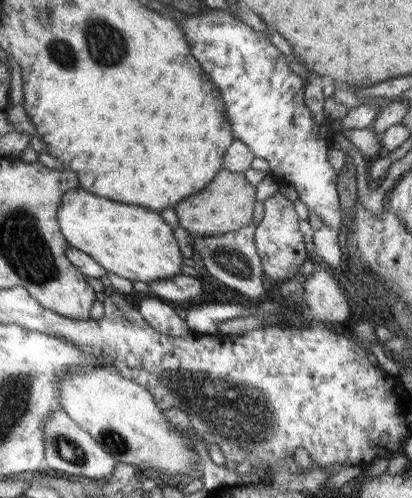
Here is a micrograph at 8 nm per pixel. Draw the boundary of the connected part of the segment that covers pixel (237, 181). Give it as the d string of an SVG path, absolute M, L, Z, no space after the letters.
M222 168L200 192L197 192L194 196L190 195L190 198L186 198L186 200L182 200L176 206L176 214L180 218L179 226L188 230L191 236L196 235L197 237L207 238L211 236L227 236L251 223L255 202L257 202L256 187L246 179L244 173L233 173Z

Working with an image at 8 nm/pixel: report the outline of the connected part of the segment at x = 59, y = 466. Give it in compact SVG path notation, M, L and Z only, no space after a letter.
M64 409L55 410L51 417L45 420L43 435L44 449L46 449L43 470L54 468L54 470L60 470L66 474L78 474L78 476L82 476L82 482L105 481L110 478L117 461L81 426L78 426Z

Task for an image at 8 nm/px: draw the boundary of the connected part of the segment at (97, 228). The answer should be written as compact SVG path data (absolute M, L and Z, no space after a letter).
M82 188L67 190L57 210L60 232L69 246L89 254L107 272L130 281L151 282L180 275L182 254L170 226L160 213L116 202Z

